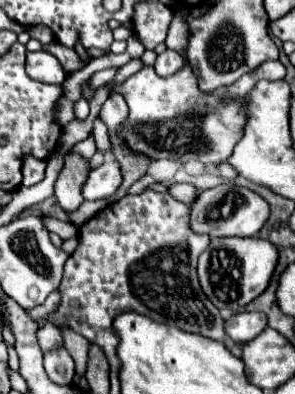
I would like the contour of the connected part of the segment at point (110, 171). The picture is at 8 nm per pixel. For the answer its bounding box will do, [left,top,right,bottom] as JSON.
[82,158,122,200]

